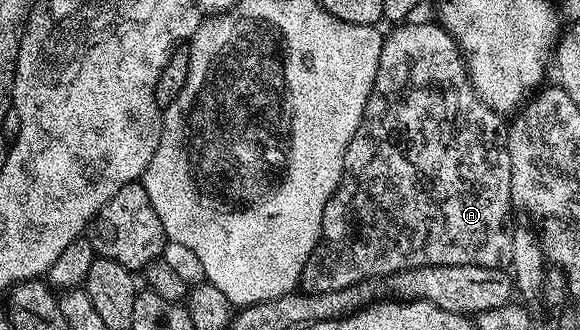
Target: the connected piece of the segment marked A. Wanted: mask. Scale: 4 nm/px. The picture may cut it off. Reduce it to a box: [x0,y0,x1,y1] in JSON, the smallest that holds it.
[301,21,512,294]

